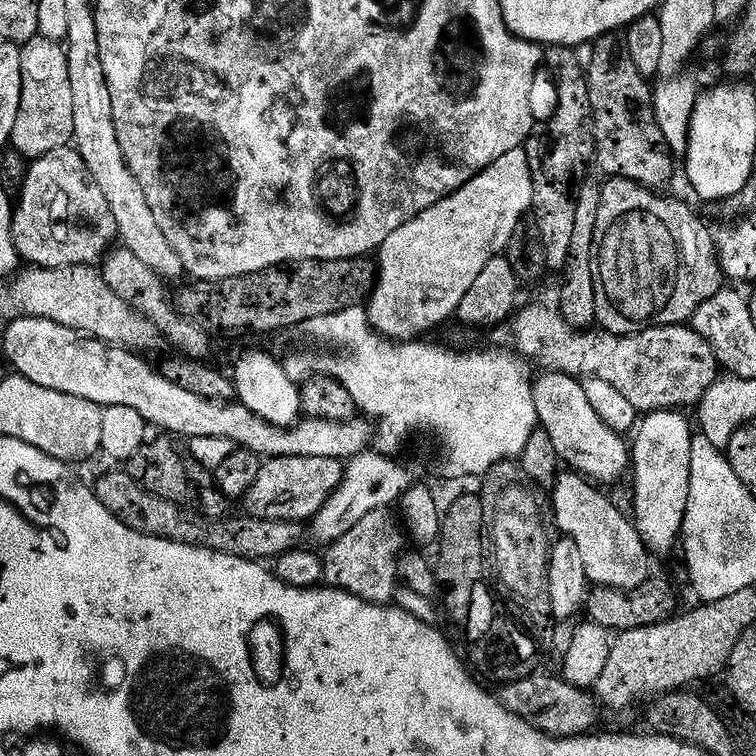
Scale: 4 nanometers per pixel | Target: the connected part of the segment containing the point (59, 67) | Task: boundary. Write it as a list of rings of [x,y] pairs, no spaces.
[[[36,36],[20,49],[22,54],[22,102],[18,122],[14,122],[11,147],[29,161],[50,154],[50,150],[67,148],[73,143],[74,94],[70,91],[70,70],[65,45],[58,40]]]

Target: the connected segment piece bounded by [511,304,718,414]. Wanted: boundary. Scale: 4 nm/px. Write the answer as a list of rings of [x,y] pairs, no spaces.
[[[532,304],[529,308],[521,307],[515,313],[512,324],[512,340],[515,351],[523,356],[525,360],[531,362],[533,365],[541,364],[541,369],[549,372],[565,372],[568,376],[575,376],[583,378],[585,376],[597,376],[602,378],[602,382],[610,382],[610,386],[615,386],[616,389],[636,408],[637,413],[647,414],[650,412],[670,412],[673,410],[688,410],[688,407],[699,405],[700,399],[706,394],[706,390],[710,390],[710,386],[718,379],[718,365],[716,362],[716,355],[714,350],[706,342],[706,338],[702,338],[690,326],[684,324],[663,324],[660,328],[646,328],[636,332],[632,336],[618,337],[613,332],[606,332],[603,330],[581,330],[578,328],[571,328],[560,316],[559,311],[555,307],[547,308],[544,304]]]

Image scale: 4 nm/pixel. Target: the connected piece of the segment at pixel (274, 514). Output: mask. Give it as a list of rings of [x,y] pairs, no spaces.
[[[274,456],[264,460],[258,478],[244,495],[242,504],[247,515],[263,520],[308,522],[322,510],[324,503],[333,496],[344,481],[346,464],[334,458],[310,458],[309,456]]]

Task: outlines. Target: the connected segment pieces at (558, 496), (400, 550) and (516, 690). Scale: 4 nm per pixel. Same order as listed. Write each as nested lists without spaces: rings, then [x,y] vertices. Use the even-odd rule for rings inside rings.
[[[561,471],[550,489],[555,526],[567,539],[574,541],[582,553],[586,574],[593,585],[608,588],[637,588],[650,578],[650,553],[642,542],[635,523],[628,520],[579,472]]]
[[[379,508],[366,514],[366,518],[362,518],[362,522],[354,526],[354,530],[342,534],[342,538],[327,545],[325,552],[328,553],[323,553],[322,556],[323,583],[327,587],[340,588],[344,592],[354,594],[371,604],[389,603],[401,583],[398,562],[406,551],[404,540],[406,544],[405,529],[391,511]]]
[[[533,674],[503,685],[498,695],[506,710],[518,714],[518,718],[530,722],[530,726],[542,730],[548,736],[583,736],[595,729],[592,727],[596,724],[596,708],[598,709],[596,696],[591,691],[575,688],[559,675]]]

